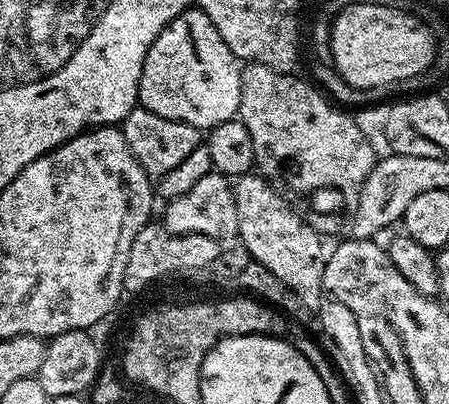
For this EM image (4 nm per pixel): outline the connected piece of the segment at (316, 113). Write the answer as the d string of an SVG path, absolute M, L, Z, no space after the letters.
M257 64L242 66L238 118L248 128L248 136L252 136L257 169L270 170L274 162L282 162L292 189L335 190L350 208L357 207L358 192L372 172L376 161L374 146L362 135L361 128L345 114L347 113L345 109L331 104L327 95L317 85L309 86L304 79L293 78L294 76L290 72L273 70Z

